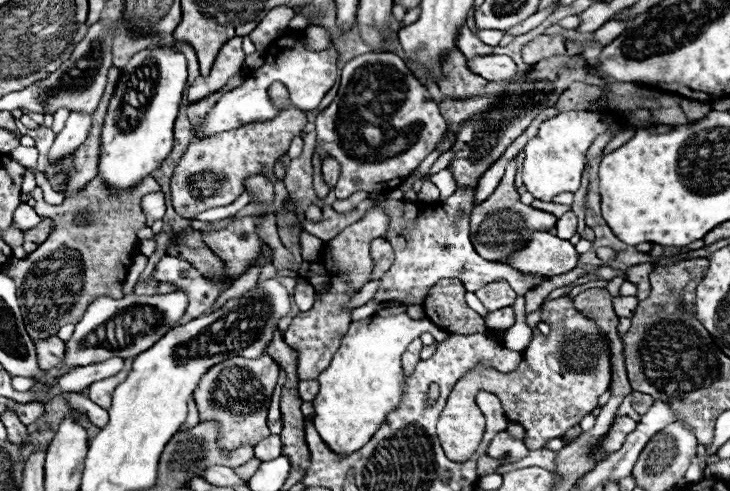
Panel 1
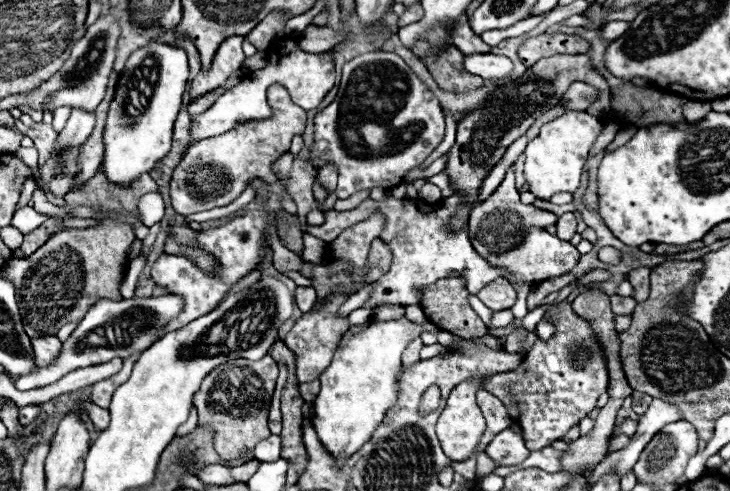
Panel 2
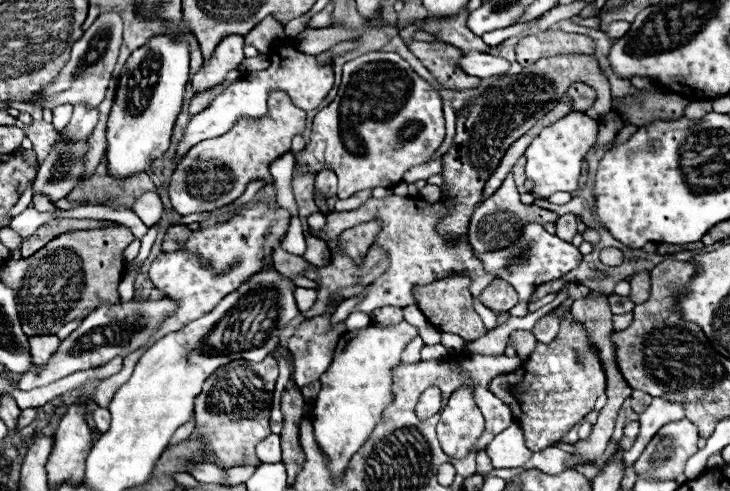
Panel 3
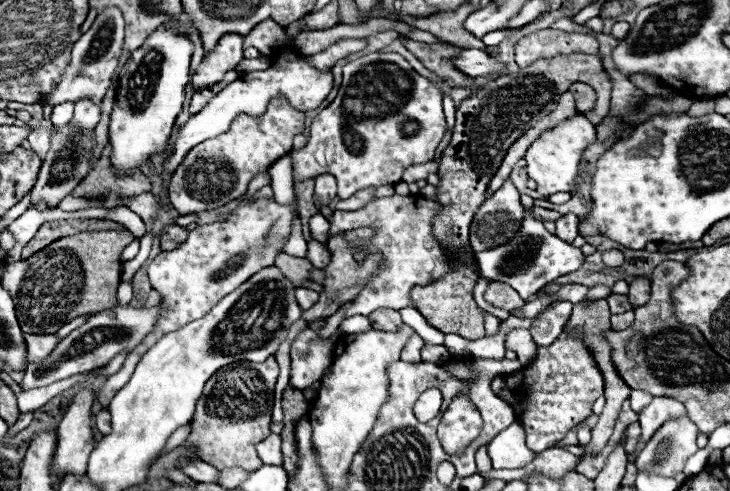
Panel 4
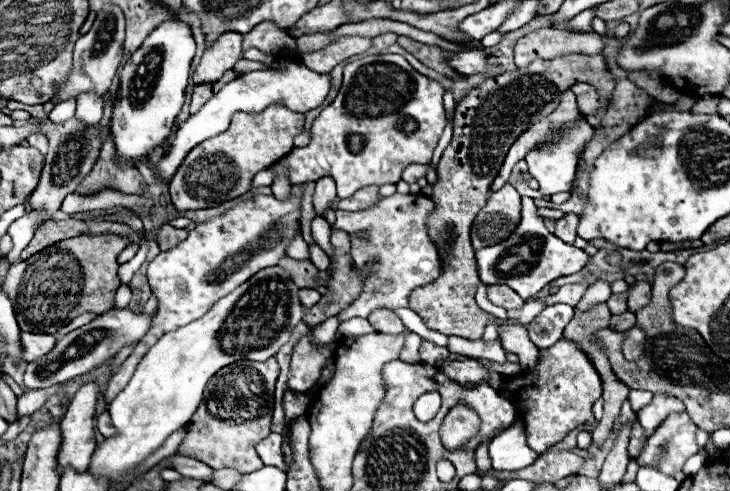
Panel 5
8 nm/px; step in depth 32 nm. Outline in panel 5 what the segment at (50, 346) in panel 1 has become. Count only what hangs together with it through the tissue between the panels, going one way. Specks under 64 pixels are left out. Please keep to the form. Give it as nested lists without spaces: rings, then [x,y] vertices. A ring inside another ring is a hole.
[[[20,332],[20,344],[22,344],[22,358],[26,362],[36,362],[40,356],[48,354],[56,338],[52,334],[32,334],[32,332]]]

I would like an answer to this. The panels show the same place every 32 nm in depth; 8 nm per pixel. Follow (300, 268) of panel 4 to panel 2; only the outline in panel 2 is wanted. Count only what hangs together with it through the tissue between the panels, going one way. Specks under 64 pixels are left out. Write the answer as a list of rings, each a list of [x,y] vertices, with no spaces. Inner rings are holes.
[[[268,226],[268,230],[264,234],[272,236],[272,264],[274,264],[274,268],[278,272],[300,272],[304,266],[304,260],[282,246],[282,242],[274,236],[272,226]]]

